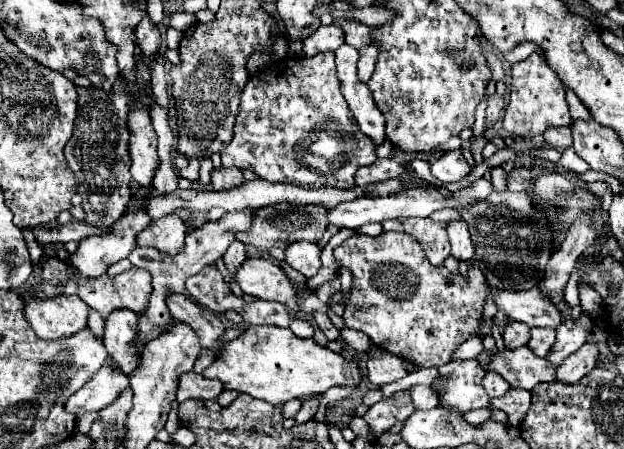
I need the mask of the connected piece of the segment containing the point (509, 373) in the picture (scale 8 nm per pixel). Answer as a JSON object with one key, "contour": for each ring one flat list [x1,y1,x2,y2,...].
{"contour":[[529,347,505,349,491,357,489,371,499,373,515,389,533,389,539,383,555,383,557,367,537,357]]}

